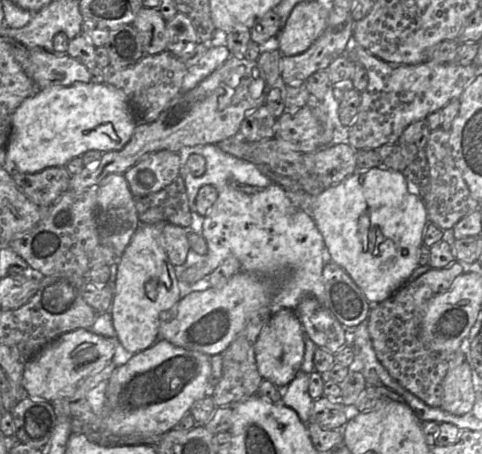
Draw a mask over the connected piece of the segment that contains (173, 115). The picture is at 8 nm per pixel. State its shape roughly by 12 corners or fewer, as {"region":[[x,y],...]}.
{"region":[[231,55],[69,190],[124,174],[144,154],[218,144],[270,90],[257,61]]}

